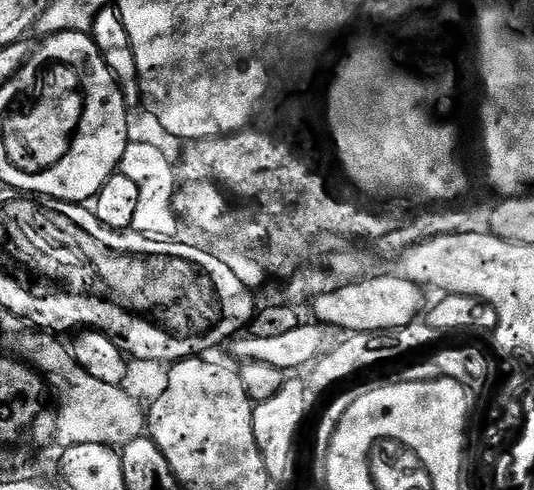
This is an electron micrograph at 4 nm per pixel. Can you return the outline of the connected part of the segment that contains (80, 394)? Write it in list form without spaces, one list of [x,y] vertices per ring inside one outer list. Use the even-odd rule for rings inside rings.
[[[55,339],[51,345],[51,354],[44,363],[42,372],[48,378],[55,377],[55,397],[59,400],[59,409],[55,413],[54,440],[60,441],[63,449],[77,443],[101,443],[112,447],[122,447],[133,439],[144,436],[145,409],[139,401],[127,393],[123,385],[101,383],[93,379],[89,371],[75,364],[74,356],[63,354],[62,340]]]

